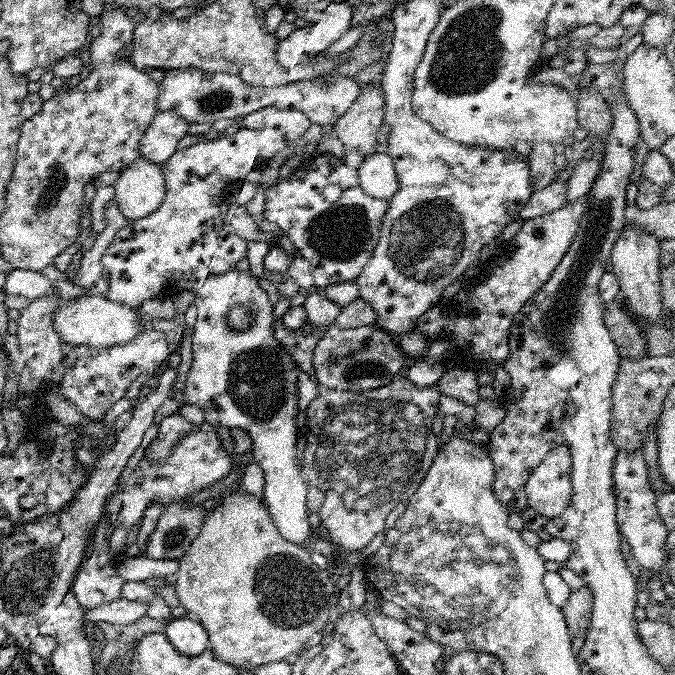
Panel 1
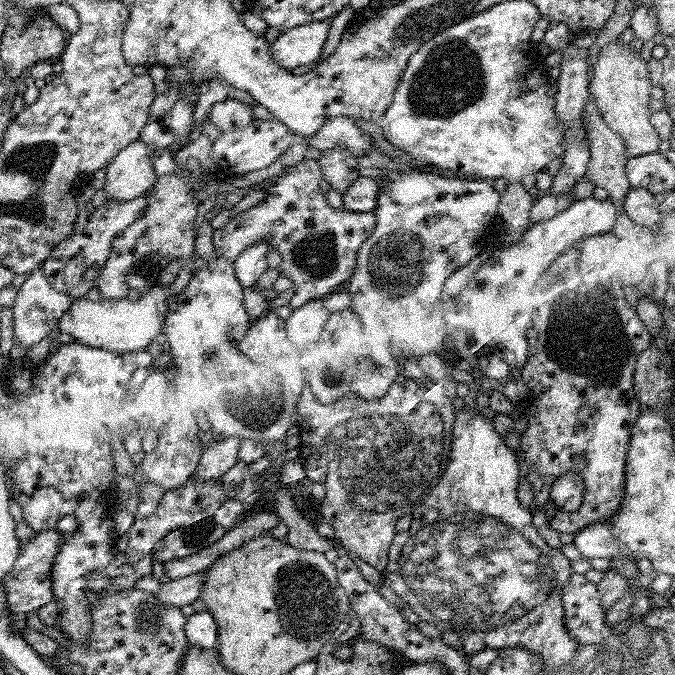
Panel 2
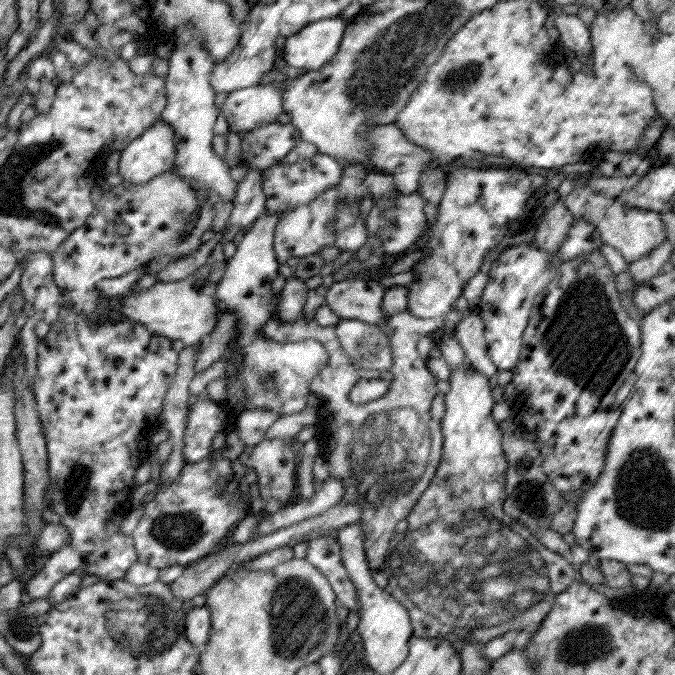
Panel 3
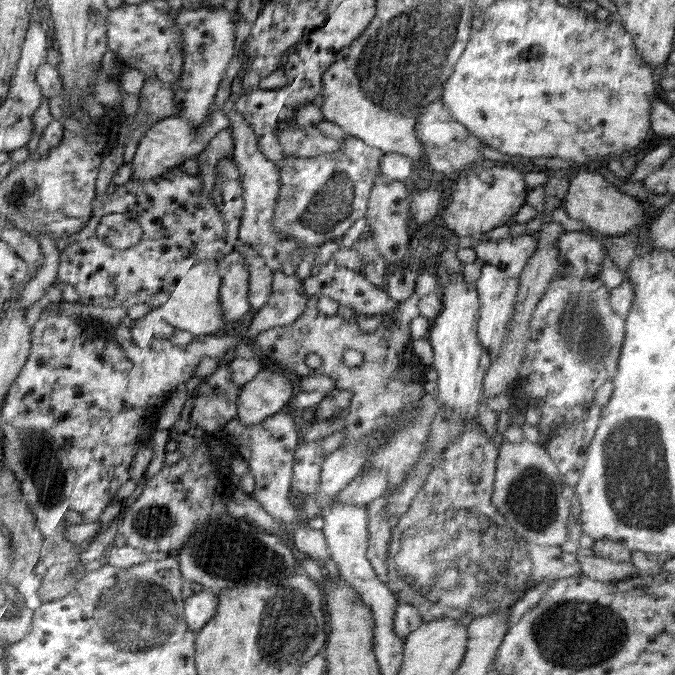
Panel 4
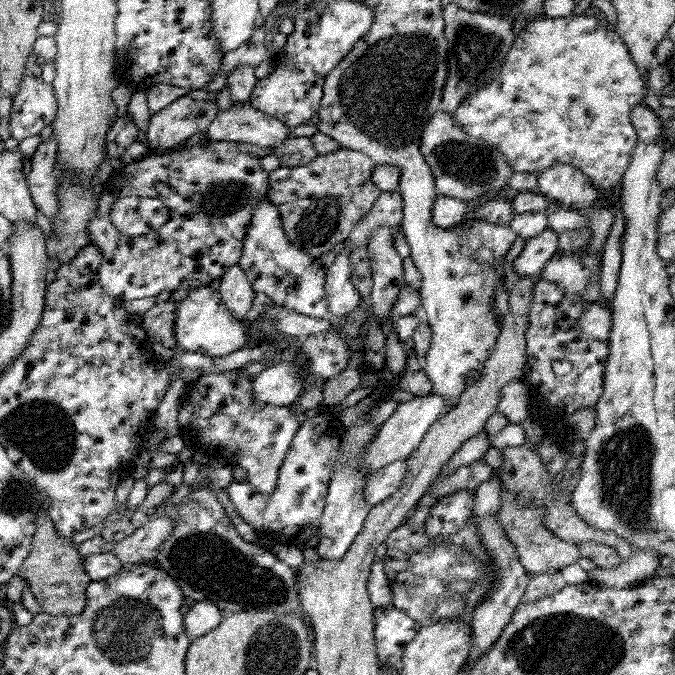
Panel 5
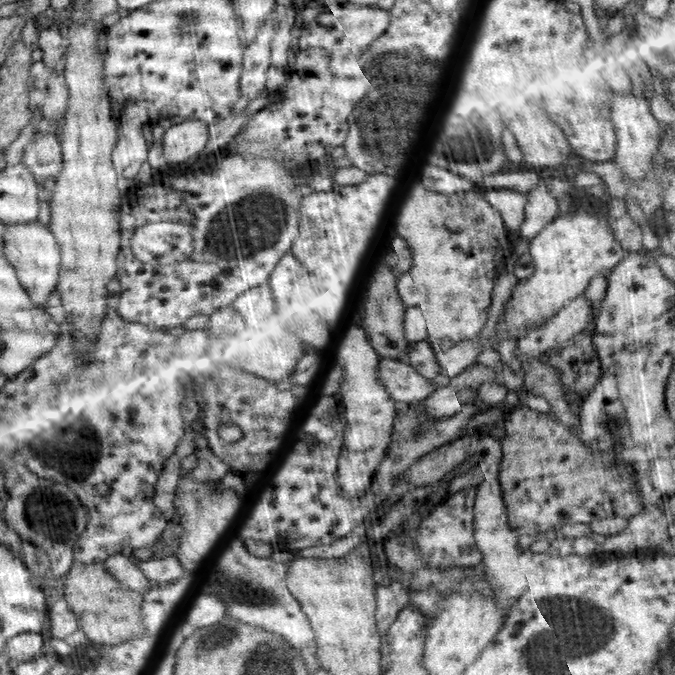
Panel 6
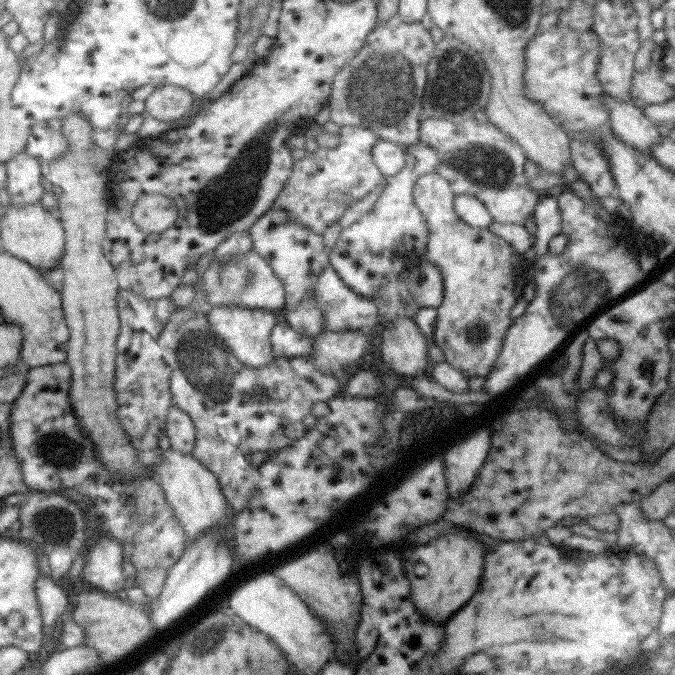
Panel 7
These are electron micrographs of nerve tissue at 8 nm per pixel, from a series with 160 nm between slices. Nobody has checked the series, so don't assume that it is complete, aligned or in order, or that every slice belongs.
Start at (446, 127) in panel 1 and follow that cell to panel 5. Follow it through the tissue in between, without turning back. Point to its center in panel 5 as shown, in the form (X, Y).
(567, 93)

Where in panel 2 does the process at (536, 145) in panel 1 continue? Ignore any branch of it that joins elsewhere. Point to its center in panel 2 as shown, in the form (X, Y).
(515, 206)

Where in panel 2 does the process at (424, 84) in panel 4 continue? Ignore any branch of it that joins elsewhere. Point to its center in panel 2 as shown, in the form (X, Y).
(167, 29)

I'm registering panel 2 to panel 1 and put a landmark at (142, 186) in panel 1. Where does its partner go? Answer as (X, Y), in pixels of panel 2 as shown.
(125, 185)

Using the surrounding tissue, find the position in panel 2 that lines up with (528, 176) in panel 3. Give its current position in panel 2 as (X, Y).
(491, 193)

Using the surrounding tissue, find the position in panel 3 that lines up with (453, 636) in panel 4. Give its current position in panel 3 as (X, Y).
(459, 645)

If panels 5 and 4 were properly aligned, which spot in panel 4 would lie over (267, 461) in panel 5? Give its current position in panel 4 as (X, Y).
(276, 445)

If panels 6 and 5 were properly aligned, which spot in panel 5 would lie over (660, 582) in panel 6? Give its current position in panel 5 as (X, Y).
(662, 605)

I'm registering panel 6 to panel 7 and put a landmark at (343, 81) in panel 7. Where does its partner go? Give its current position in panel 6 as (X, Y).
(370, 120)

